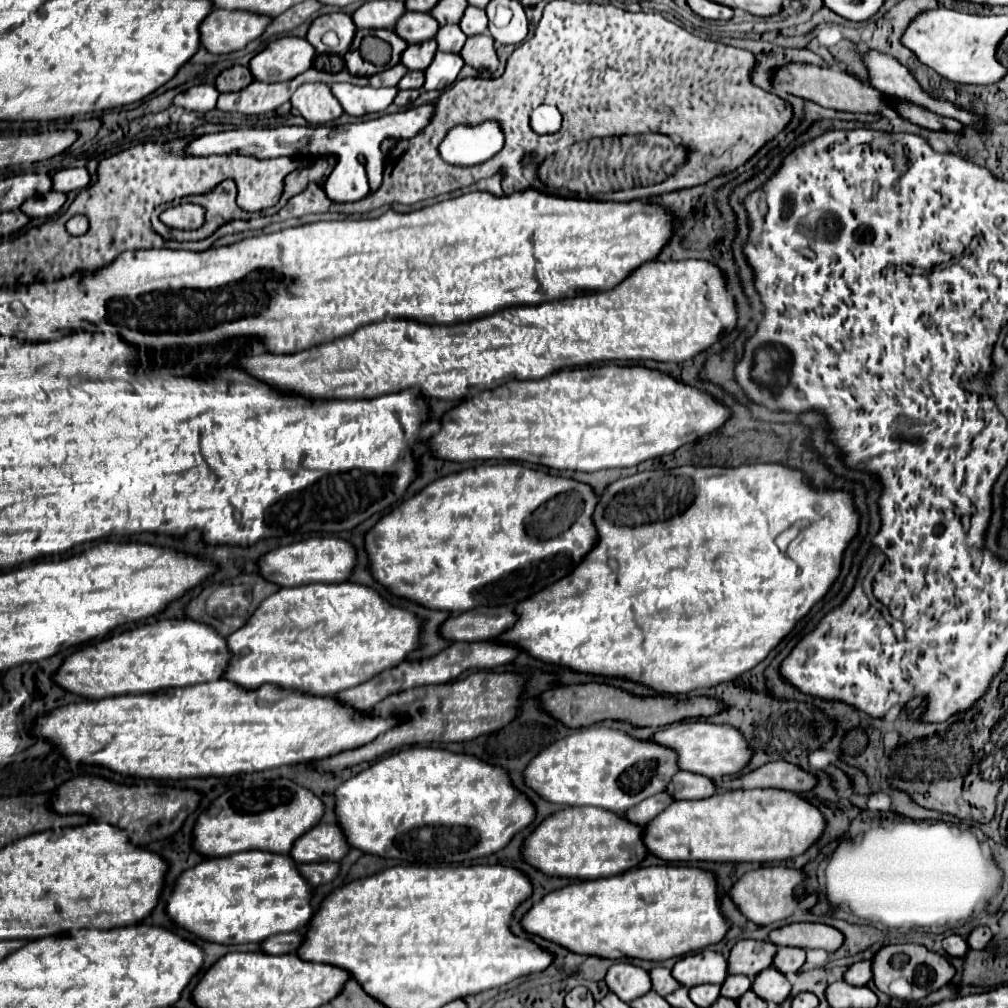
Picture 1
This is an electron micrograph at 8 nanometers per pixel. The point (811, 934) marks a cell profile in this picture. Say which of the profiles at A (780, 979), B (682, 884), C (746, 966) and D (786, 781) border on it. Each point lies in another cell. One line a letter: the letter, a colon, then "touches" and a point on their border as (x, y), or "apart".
A: apart
B: apart
C: touches (773, 943)
D: apart

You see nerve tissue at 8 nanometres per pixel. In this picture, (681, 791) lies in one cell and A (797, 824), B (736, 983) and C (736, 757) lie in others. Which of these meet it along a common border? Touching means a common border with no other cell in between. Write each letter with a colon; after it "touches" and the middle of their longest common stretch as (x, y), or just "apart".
A: touches (698, 798)
B: apart
C: touches (699, 773)

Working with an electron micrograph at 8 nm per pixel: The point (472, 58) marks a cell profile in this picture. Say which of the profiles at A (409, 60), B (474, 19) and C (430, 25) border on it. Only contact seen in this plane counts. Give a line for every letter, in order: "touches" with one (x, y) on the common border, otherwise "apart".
A: apart
B: touches (477, 34)
C: apart

